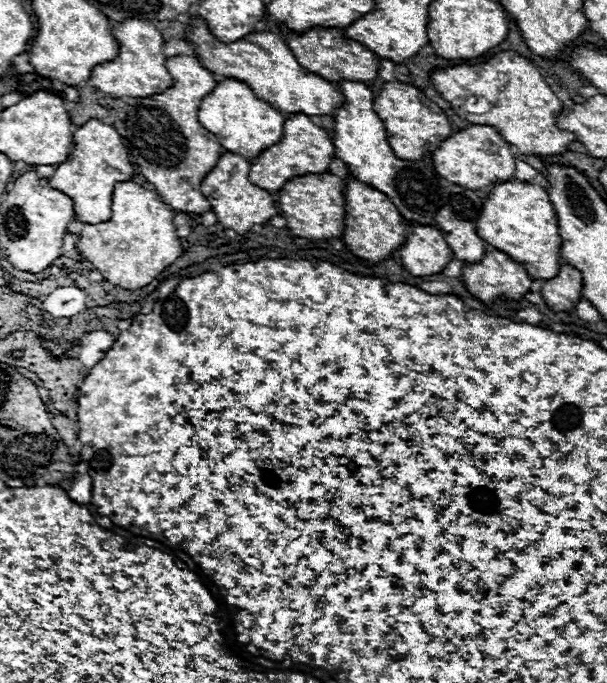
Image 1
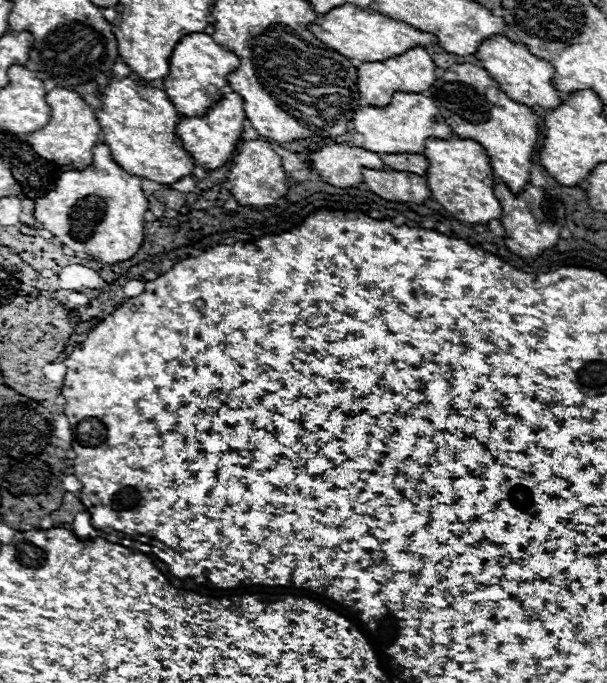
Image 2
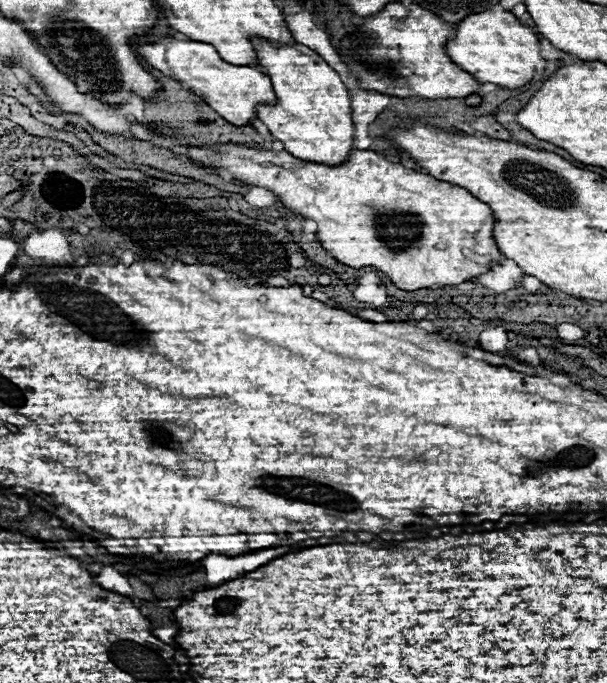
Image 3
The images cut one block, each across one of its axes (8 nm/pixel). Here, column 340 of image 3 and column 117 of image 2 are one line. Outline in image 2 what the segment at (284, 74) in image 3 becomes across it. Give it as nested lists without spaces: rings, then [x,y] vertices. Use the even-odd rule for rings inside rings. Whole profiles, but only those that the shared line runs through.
[[[128,76],[108,84],[108,88],[102,92],[102,104],[104,110],[100,110],[96,118],[102,126],[102,140],[110,148],[118,166],[122,166],[126,172],[134,172],[134,176],[142,176],[166,186],[184,176],[192,176],[196,162],[176,136],[180,114],[168,100],[166,92]]]

